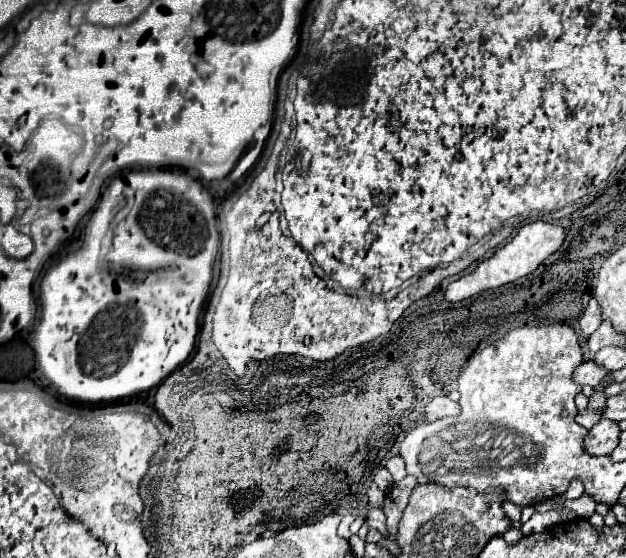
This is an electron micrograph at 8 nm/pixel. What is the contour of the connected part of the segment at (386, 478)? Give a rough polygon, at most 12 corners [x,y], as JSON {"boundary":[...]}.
{"boundary":[[387,468],[375,474],[375,484],[387,492],[393,478]]}

